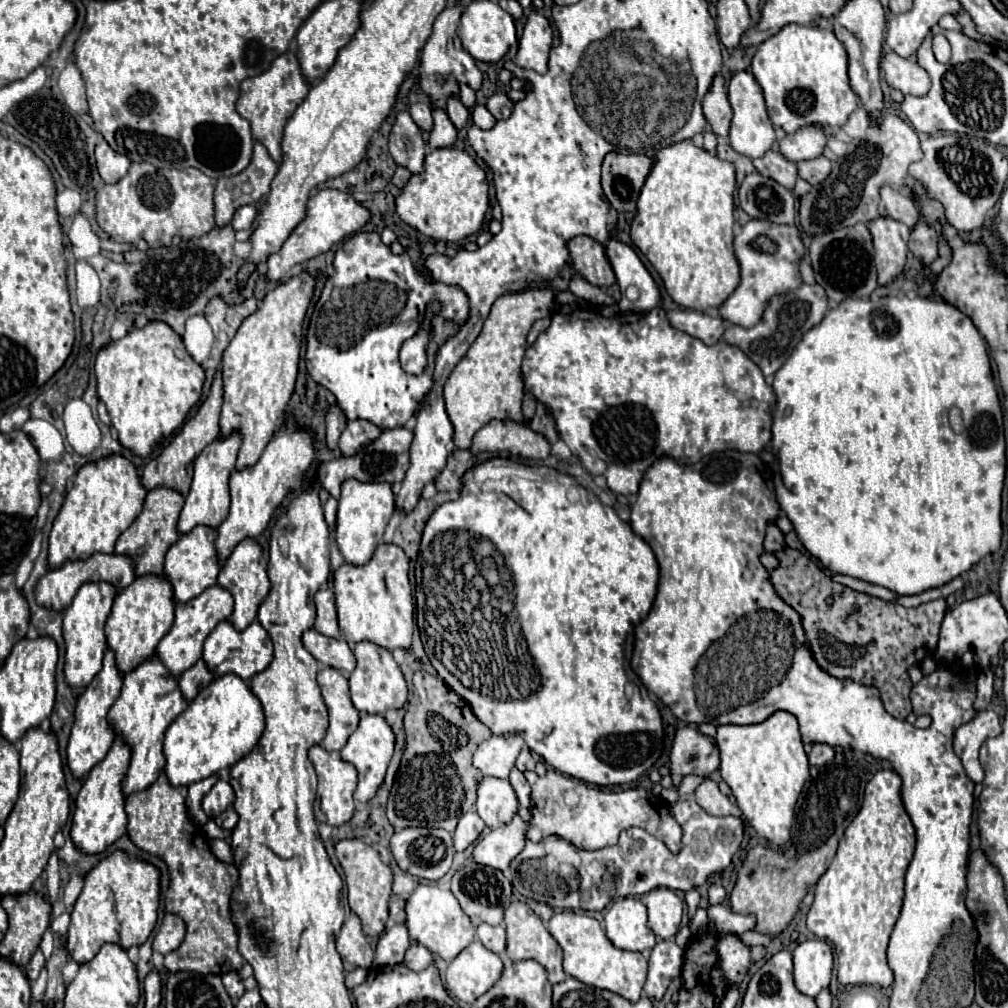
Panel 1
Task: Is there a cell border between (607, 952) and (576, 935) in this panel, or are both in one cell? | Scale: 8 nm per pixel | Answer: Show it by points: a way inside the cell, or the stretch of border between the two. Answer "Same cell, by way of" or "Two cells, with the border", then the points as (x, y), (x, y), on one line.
Same cell, by way of (593, 942)

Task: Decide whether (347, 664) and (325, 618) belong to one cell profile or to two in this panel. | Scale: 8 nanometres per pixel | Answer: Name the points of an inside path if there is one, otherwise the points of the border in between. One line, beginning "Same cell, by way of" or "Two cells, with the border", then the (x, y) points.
Two cells, with the border (314, 627), (318, 632), (320, 632), (320, 634), (324, 634), (324, 636), (329, 636), (330, 638), (337, 638), (338, 640), (343, 639)

